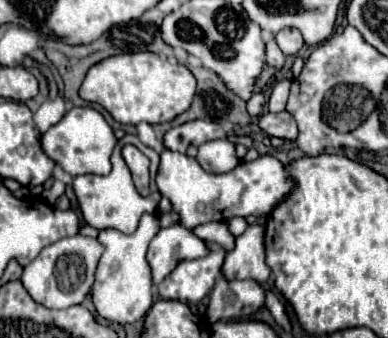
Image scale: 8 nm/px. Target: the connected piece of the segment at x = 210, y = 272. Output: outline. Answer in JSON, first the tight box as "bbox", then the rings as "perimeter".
{"bbox":[158,243,226,303],"perimeter":[[[208,243],[210,255],[202,259],[182,261],[160,285],[158,293],[162,299],[174,299],[182,303],[198,303],[210,295],[216,277],[222,271],[226,251],[220,245]]]}

